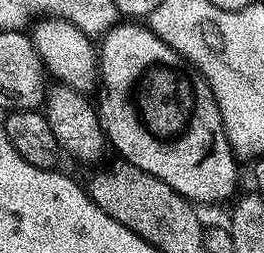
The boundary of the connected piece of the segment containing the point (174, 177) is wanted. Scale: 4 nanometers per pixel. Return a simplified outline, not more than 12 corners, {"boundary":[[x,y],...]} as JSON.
{"boundary":[[149,27],[100,42],[121,161],[191,203],[235,193],[201,74]]}

